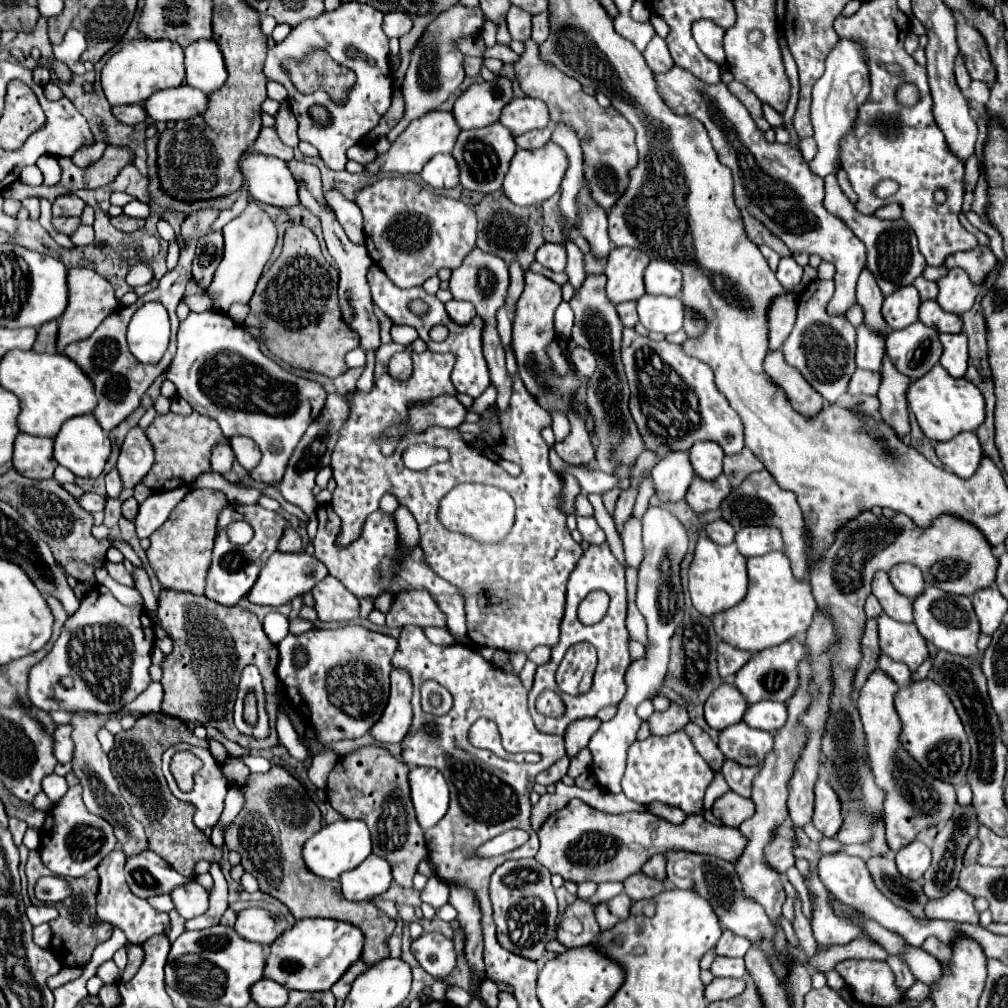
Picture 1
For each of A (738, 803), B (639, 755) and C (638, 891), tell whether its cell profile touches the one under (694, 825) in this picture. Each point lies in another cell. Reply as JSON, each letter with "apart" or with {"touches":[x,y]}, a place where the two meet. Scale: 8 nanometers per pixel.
{"A":{"touches":[730,825]},"B":{"touches":[695,814]},"C":{"touches":[631,875]}}

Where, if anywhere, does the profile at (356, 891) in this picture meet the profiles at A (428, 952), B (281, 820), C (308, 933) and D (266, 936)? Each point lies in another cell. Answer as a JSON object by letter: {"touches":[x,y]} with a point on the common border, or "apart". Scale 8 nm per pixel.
{"A":"apart","B":{"touches":[351,899]},"C":"apart","D":"apart"}

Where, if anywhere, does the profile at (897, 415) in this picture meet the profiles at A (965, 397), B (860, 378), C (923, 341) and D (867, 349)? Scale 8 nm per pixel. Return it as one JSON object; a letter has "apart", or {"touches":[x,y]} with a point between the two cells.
{"A":{"touches":[907,398]},"B":{"touches":[879,383]},"C":{"touches":[896,367]},"D":{"touches":[881,361]}}

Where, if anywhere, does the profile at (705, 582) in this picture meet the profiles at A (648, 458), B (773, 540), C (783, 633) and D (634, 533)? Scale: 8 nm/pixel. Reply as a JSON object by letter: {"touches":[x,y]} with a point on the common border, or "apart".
{"A":"apart","B":{"touches":[739,551]},"C":{"touches":[745,594]},"D":"apart"}

